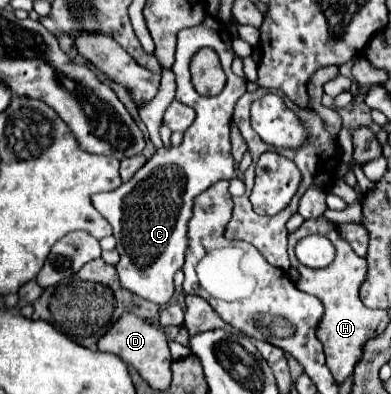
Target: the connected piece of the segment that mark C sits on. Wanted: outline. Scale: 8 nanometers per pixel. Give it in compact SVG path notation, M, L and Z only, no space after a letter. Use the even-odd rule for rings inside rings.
M205 17L201 25L181 29L177 33L177 53L173 63L173 73L177 81L175 99L193 107L197 117L189 131L183 135L179 147L161 147L155 155L119 189L97 193L91 197L93 207L111 223L113 235L117 239L117 251L121 261L117 263L117 273L121 285L143 299L157 305L167 305L173 297L173 275L183 267L183 257L187 249L187 223L193 213L193 199L209 189L221 179L235 177L235 161L229 143L229 125L237 99L245 93L245 79L231 71L231 61L235 53L231 49L231 33L223 21L215 17ZM201 47L211 47L217 51L223 71L227 75L227 85L221 95L201 97L189 79L189 53L197 53Z

